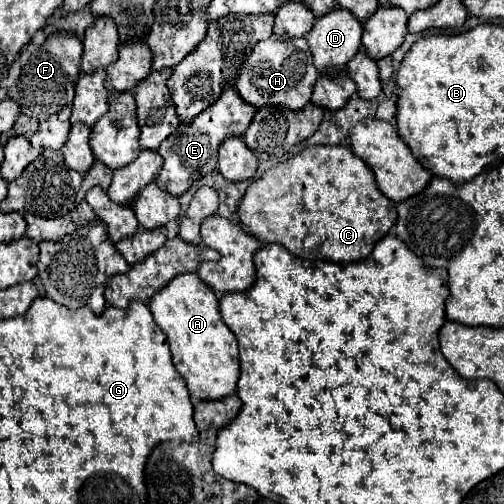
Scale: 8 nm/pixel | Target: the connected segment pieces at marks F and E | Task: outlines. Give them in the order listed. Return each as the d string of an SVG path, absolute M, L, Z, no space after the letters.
M68 31L52 33L42 45L28 43L18 55L20 75L12 87L8 87L8 97L20 105L20 111L30 119L44 121L52 113L58 113L64 105L70 105L74 99L74 81L80 73L80 55L82 41L78 35Z
M226 87L224 93L208 107L204 113L196 115L188 123L180 123L174 133L160 145L158 153L164 157L162 171L156 177L156 183L160 189L180 197L186 193L194 181L202 179L210 171L216 169L216 159L218 159L218 145L226 137L236 137L244 135L244 129L248 129L252 117L256 113L256 107L250 103L244 103L244 99L238 95L234 87Z

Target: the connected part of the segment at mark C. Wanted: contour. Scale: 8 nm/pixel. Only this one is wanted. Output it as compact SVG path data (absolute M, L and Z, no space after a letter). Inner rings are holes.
M324 145L306 147L252 181L236 213L244 231L260 243L280 243L292 255L334 263L368 257L376 241L396 223L396 203L380 193L370 167L348 147ZM306 235L318 235L320 247L304 251Z

